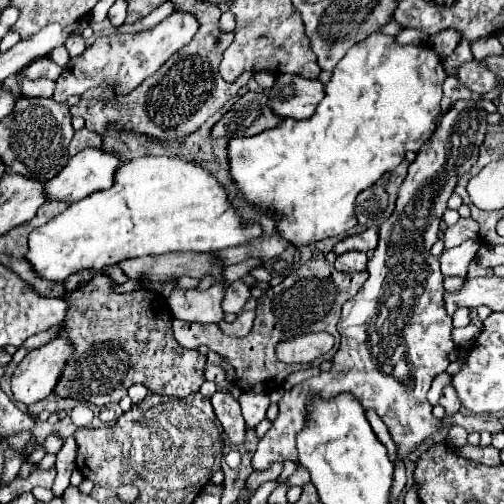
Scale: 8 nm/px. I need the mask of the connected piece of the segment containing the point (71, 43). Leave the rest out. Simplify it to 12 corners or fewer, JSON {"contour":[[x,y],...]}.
{"contour":[[81,35],[69,38],[65,47],[71,58],[85,50]]}

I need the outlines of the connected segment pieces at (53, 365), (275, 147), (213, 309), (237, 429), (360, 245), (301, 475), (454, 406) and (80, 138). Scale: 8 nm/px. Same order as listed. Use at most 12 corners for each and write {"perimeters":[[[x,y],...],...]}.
{"perimeters":[[[65,335],[29,351],[11,379],[31,405],[53,393],[71,361]],[[381,31],[305,121],[229,141],[243,197],[293,245],[419,151],[443,61]],[[223,283],[205,291],[175,289],[167,303],[177,319],[221,323]],[[227,391],[211,397],[231,443],[243,445],[247,427],[237,399]],[[377,229],[347,237],[333,247],[335,255],[347,251],[373,251],[379,243]],[[297,461],[297,471],[285,479],[285,485],[309,483],[307,469]],[[449,383],[442,391],[438,402],[447,415],[459,411],[461,403]],[[89,129],[75,131],[69,153],[85,147],[101,147],[103,137]]]}

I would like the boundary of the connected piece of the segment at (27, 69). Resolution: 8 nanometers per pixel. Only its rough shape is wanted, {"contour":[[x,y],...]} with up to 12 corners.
{"contour":[[37,57],[15,77],[57,81],[61,67],[51,57]]}

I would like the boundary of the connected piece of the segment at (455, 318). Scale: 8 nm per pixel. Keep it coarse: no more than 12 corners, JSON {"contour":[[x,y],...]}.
{"contour":[[459,308],[452,316],[456,328],[471,323],[471,309]]}

